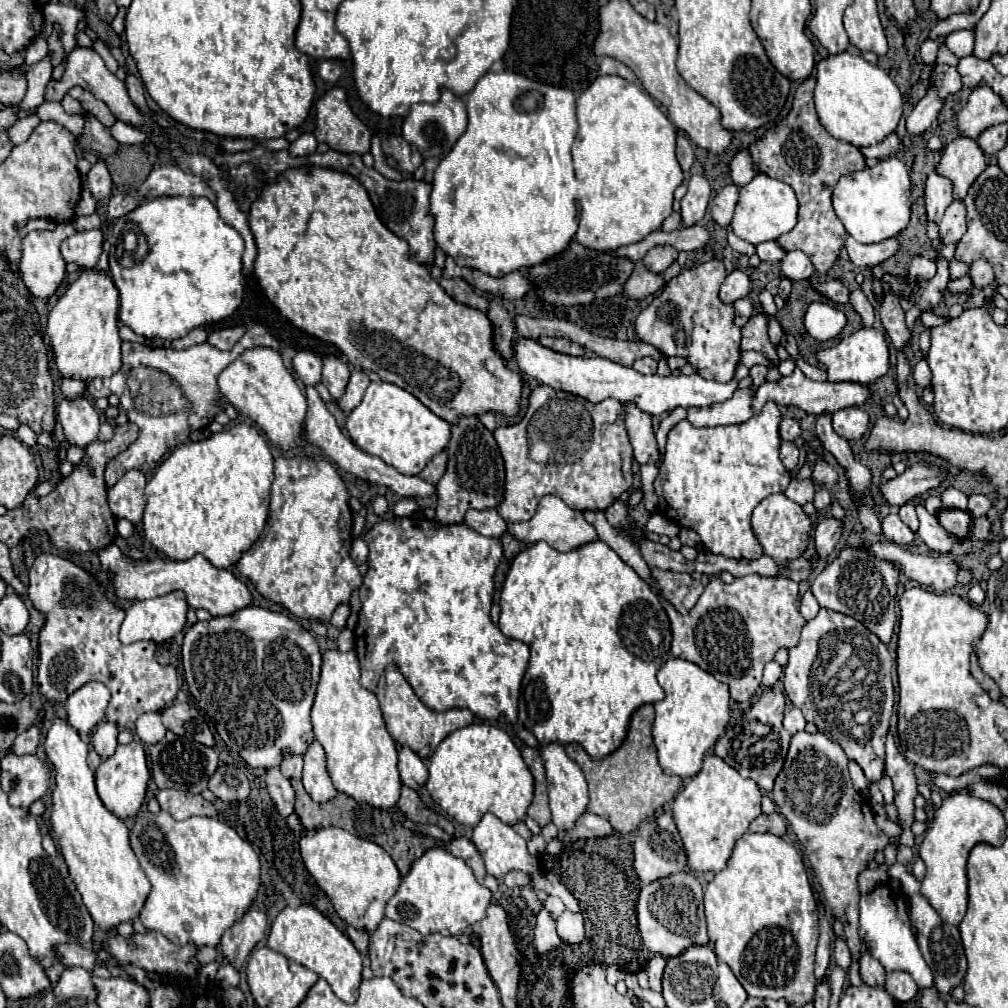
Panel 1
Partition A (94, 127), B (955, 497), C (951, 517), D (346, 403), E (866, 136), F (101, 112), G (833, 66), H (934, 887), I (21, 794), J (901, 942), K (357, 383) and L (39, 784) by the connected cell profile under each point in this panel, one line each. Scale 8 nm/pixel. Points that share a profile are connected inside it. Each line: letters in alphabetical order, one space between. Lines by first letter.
A
B
C
D K
E G
F
H
I L
J

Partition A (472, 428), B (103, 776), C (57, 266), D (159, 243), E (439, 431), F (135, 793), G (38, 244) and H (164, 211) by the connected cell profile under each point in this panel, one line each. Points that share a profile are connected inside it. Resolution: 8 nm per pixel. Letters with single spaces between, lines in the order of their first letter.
A
B F
C G
D H
E

